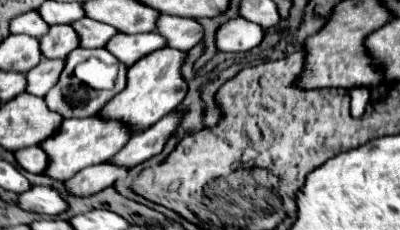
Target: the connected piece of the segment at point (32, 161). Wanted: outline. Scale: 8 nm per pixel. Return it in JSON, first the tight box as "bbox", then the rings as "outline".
{"bbox":[16,146,50,174],"outline":[[[30,146],[30,148],[18,150],[16,160],[24,170],[34,172],[34,174],[42,174],[42,170],[46,170],[46,166],[50,164],[50,160],[46,158],[46,152],[40,146]]]}

